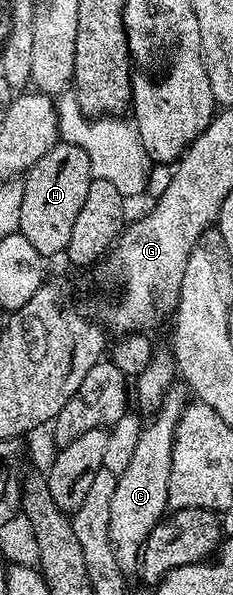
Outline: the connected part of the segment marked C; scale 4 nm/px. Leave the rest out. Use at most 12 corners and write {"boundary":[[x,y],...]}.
{"boundary":[[184,385],[166,390],[117,475],[109,539],[136,571],[167,514]]}

